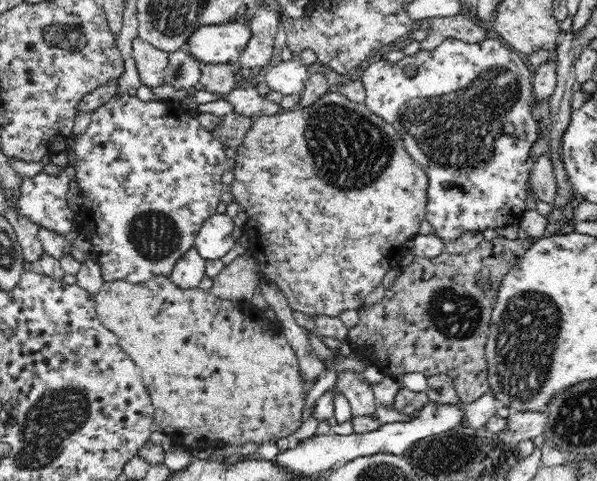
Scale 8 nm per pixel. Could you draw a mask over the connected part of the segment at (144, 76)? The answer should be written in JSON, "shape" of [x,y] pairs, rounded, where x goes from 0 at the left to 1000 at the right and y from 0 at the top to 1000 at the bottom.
{"shape":[[[233,75],[223,79],[221,102],[221,119],[226,123],[240,177],[266,179],[278,170],[276,143],[283,108],[260,100]]]}

